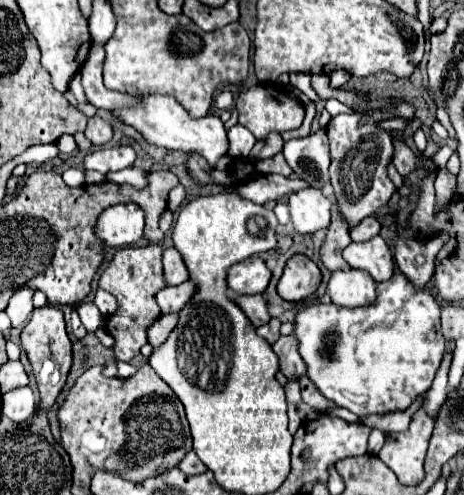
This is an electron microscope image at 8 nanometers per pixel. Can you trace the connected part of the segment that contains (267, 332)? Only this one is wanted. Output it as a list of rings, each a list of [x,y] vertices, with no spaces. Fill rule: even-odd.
[[[271,319],[267,325],[257,329],[257,335],[261,335],[263,339],[267,339],[273,345],[279,339],[279,327],[281,327],[281,321],[279,319]]]

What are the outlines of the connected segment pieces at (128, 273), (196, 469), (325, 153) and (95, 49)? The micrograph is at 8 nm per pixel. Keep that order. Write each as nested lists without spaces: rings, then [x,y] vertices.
[[[157,243],[145,247],[125,247],[117,249],[111,263],[99,279],[99,287],[109,291],[117,299],[117,313],[105,319],[105,329],[113,335],[113,355],[117,361],[131,361],[141,353],[141,347],[147,343],[147,329],[161,315],[155,303],[155,293],[165,287],[163,267],[161,267],[163,249]]]
[[[193,451],[183,457],[183,461],[179,463],[179,469],[181,469],[185,475],[201,475],[201,473],[207,471],[207,469],[205,469],[205,463],[199,461],[197,453],[193,453]]]
[[[319,127],[317,133],[305,139],[287,141],[283,147],[283,155],[289,167],[311,187],[323,189],[325,185],[329,185],[331,155],[327,131],[323,127]]]
[[[93,45],[85,61],[85,67],[81,67],[81,73],[83,73],[81,83],[89,103],[93,103],[95,107],[111,109],[111,111],[121,109],[125,105],[137,105],[137,97],[105,89],[101,69],[103,69],[103,45]]]

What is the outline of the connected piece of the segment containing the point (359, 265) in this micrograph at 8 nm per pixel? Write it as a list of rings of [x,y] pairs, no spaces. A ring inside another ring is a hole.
[[[373,237],[365,243],[349,243],[343,251],[343,259],[353,269],[367,271],[377,283],[387,281],[393,275],[393,255],[383,237]]]

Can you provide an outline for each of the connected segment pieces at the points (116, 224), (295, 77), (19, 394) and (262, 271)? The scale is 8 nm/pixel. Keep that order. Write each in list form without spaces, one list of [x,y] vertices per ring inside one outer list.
[[[119,203],[105,209],[95,223],[95,235],[103,245],[123,247],[143,237],[143,211],[135,203]]]
[[[291,73],[291,81],[289,81],[293,87],[297,87],[299,91],[303,91],[313,103],[317,103],[317,95],[313,93],[313,87],[311,87],[311,75],[309,73]]]
[[[17,387],[3,393],[1,413],[13,419],[15,423],[25,421],[27,417],[33,415],[33,411],[35,411],[35,397],[33,397],[31,387]]]
[[[259,255],[247,257],[241,263],[235,263],[227,271],[227,285],[237,295],[255,295],[263,293],[269,285],[271,271],[267,269],[265,261]]]

